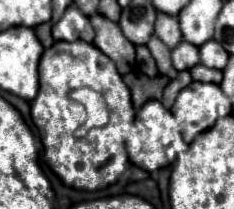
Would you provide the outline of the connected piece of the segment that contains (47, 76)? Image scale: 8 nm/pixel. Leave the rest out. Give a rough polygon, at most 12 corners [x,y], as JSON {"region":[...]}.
{"region":[[92,43],[44,51],[38,95],[92,87],[116,125],[134,105],[114,61]]}

